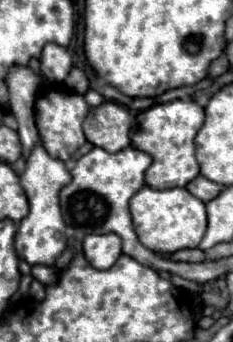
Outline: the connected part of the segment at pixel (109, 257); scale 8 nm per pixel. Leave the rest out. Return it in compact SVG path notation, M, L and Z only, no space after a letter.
M89 234L83 240L85 258L97 270L109 270L121 256L121 238L117 234Z

